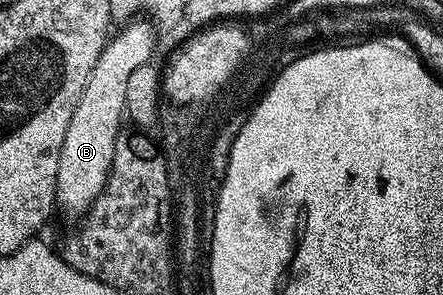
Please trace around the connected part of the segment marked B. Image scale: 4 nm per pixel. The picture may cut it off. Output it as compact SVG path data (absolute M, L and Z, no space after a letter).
M129 21L124 24L121 32L114 34L108 40L99 53L99 61L95 61L95 69L91 69L91 77L87 77L87 85L75 105L75 113L71 113L71 125L67 125L67 137L63 137L63 149L59 153L59 169L57 170L57 201L56 206L61 207L69 215L84 216L89 207L103 193L107 185L109 170L115 157L115 149L119 146L117 134L121 131L121 119L126 118L125 102L127 101L127 81L139 65L150 62L154 58L153 46L157 39L153 36L152 22L137 23L138 21Z

